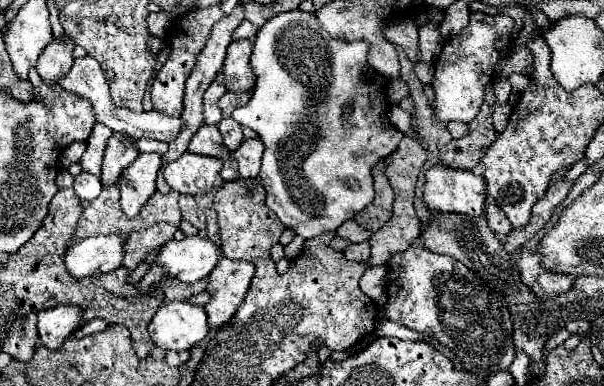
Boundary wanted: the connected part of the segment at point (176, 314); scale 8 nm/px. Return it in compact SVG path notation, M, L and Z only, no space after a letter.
M187 302L163 304L149 324L149 336L161 350L189 350L209 332L207 314Z

